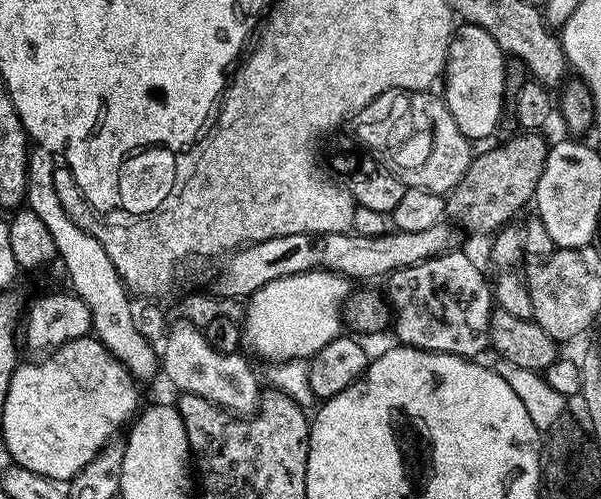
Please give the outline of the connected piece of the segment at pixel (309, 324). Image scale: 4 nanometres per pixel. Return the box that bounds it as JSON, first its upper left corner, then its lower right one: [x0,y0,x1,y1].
[241,269,353,364]

